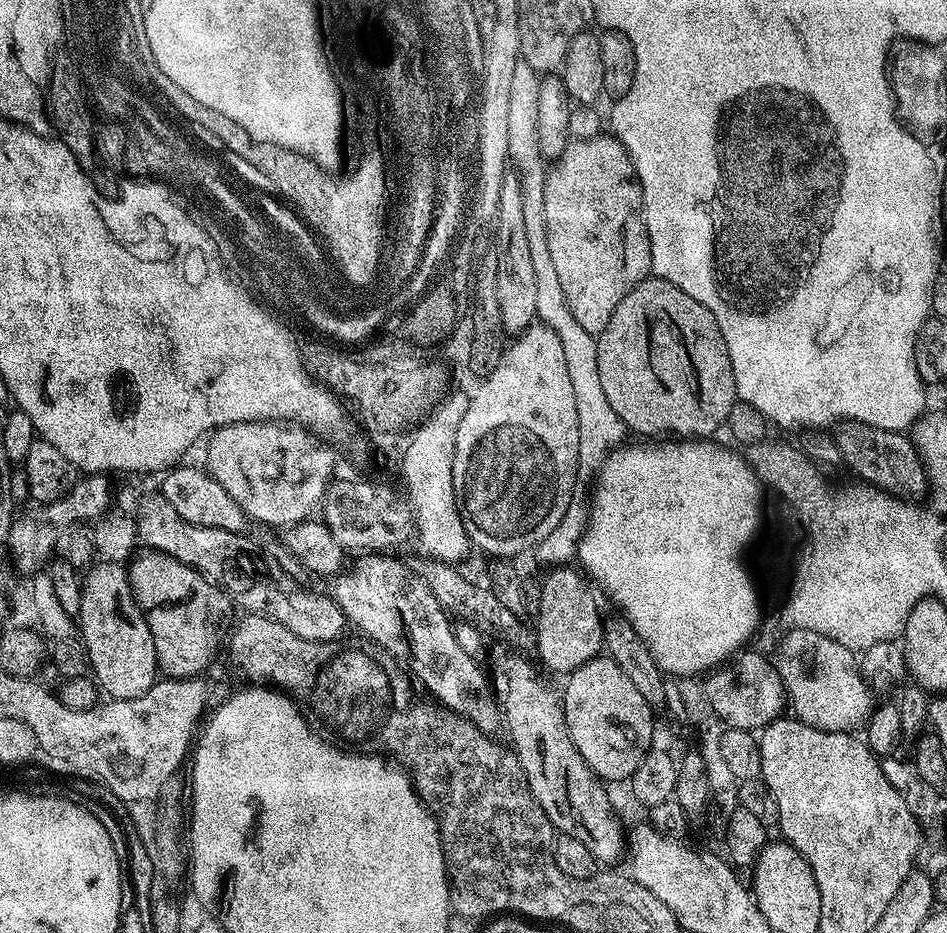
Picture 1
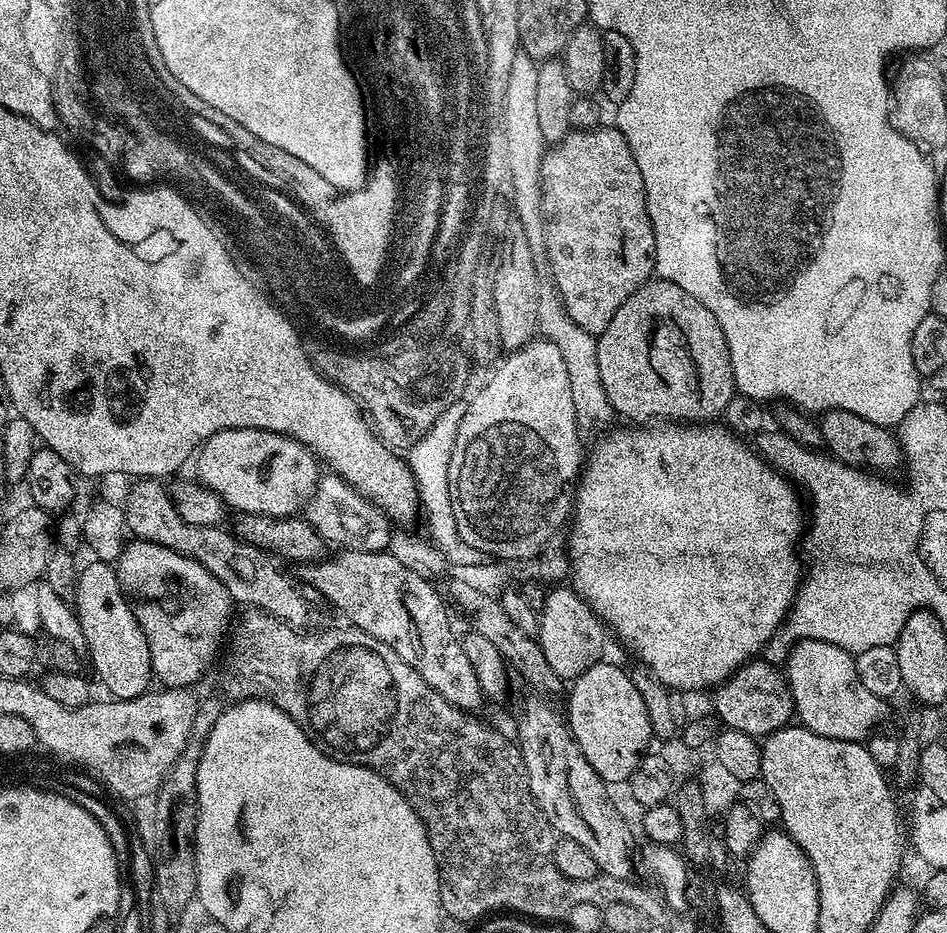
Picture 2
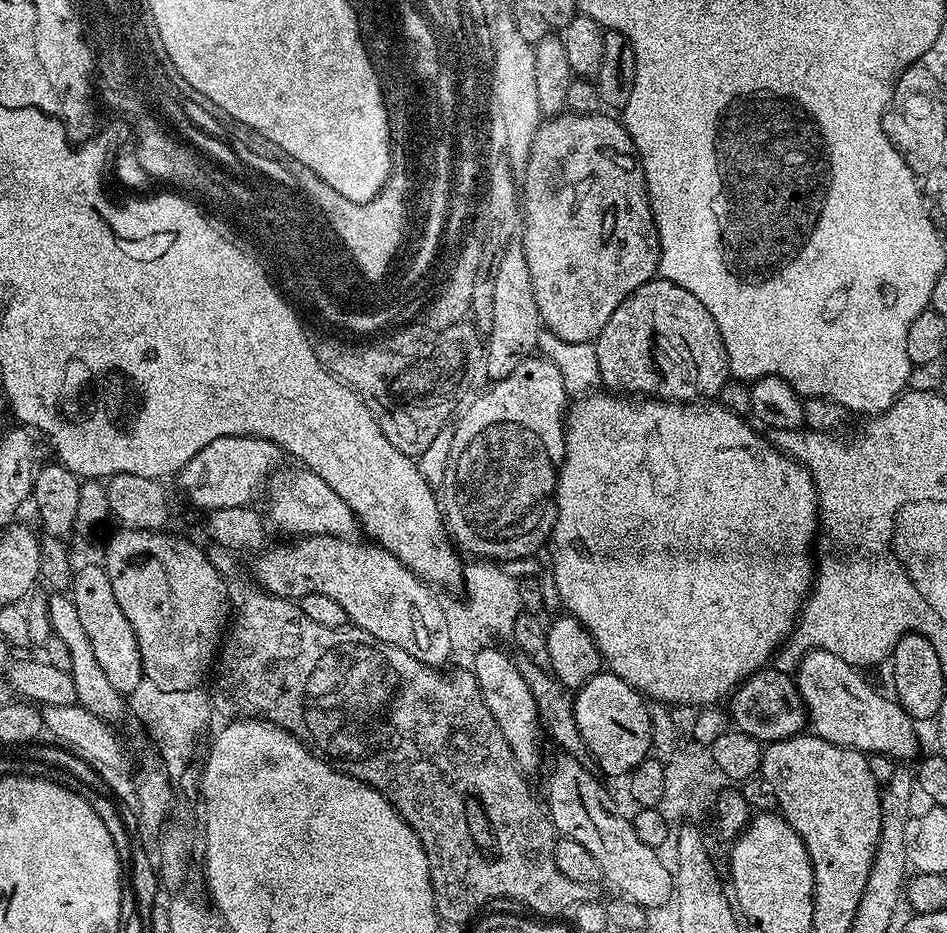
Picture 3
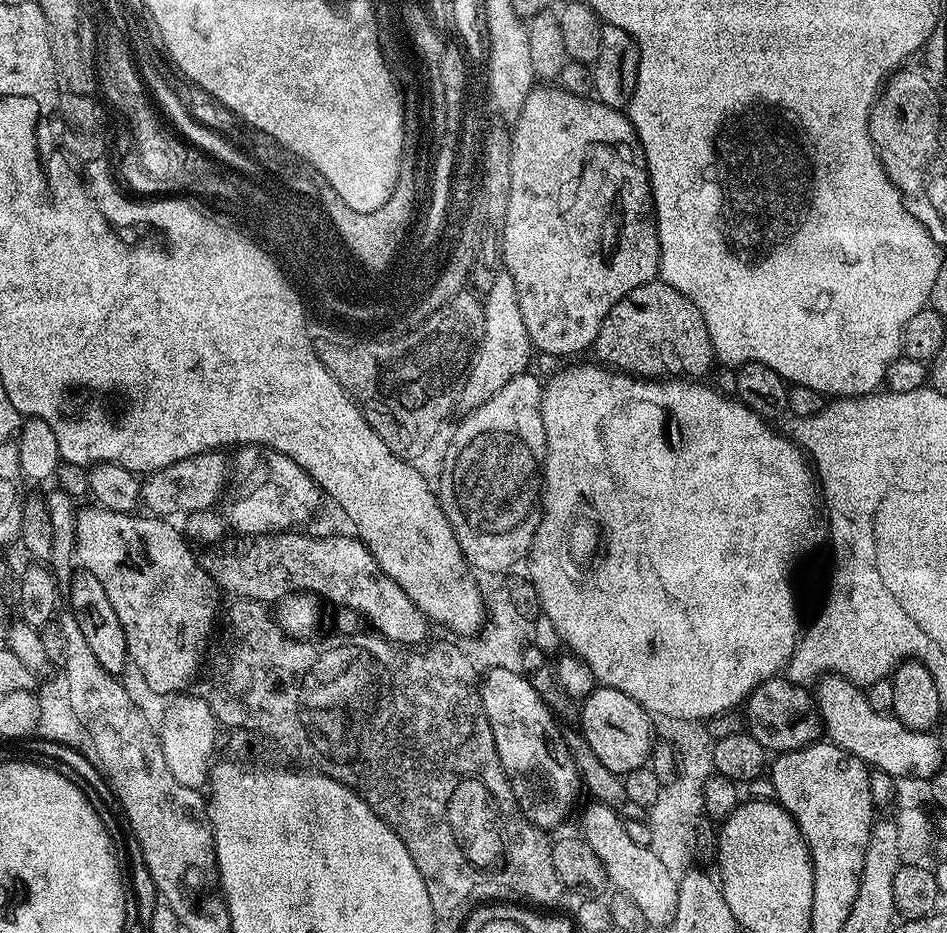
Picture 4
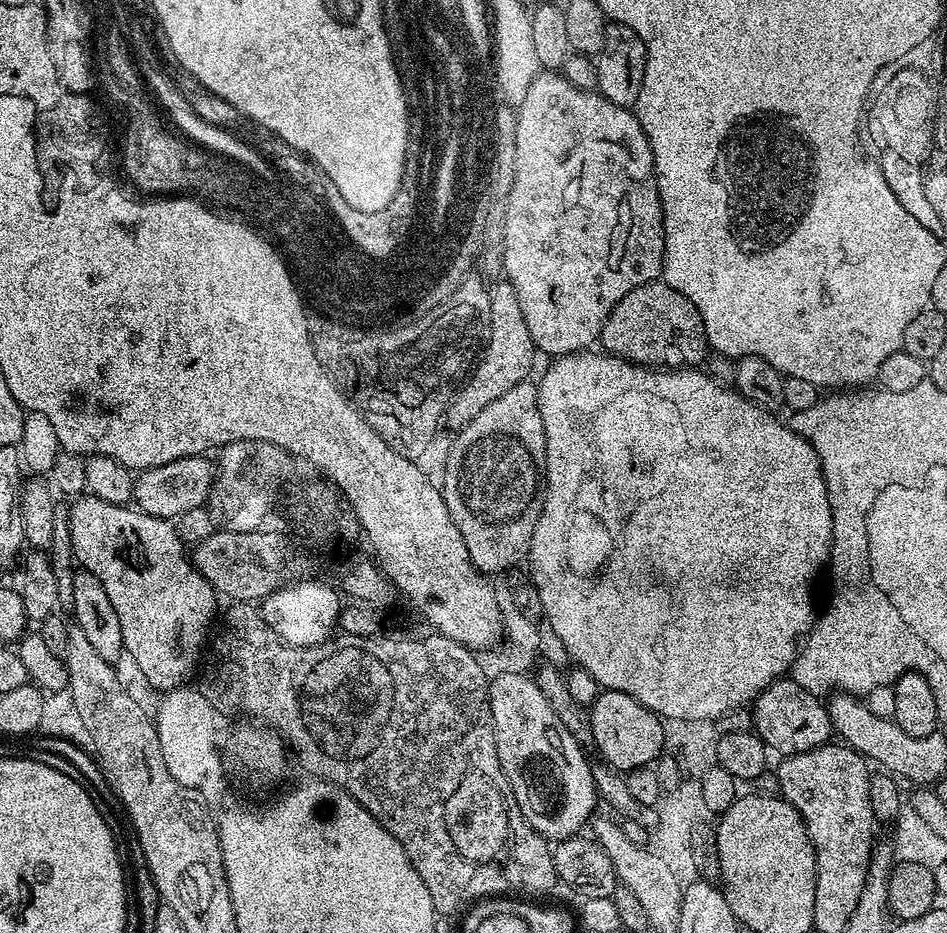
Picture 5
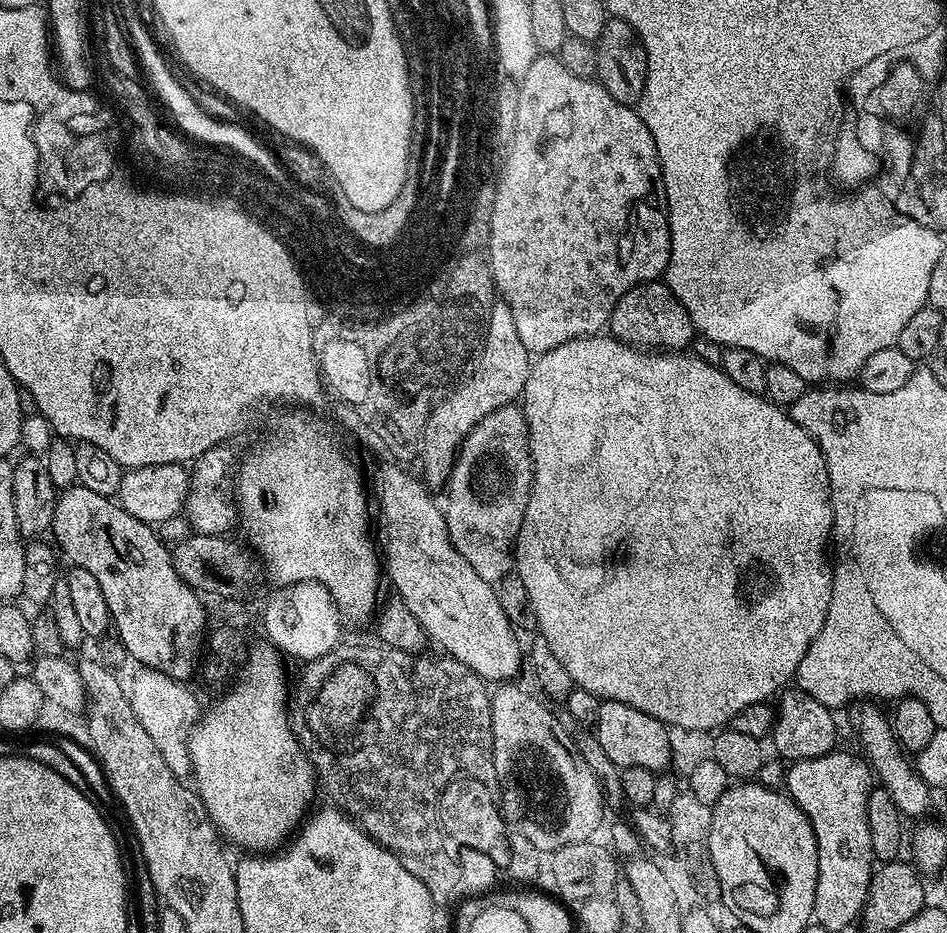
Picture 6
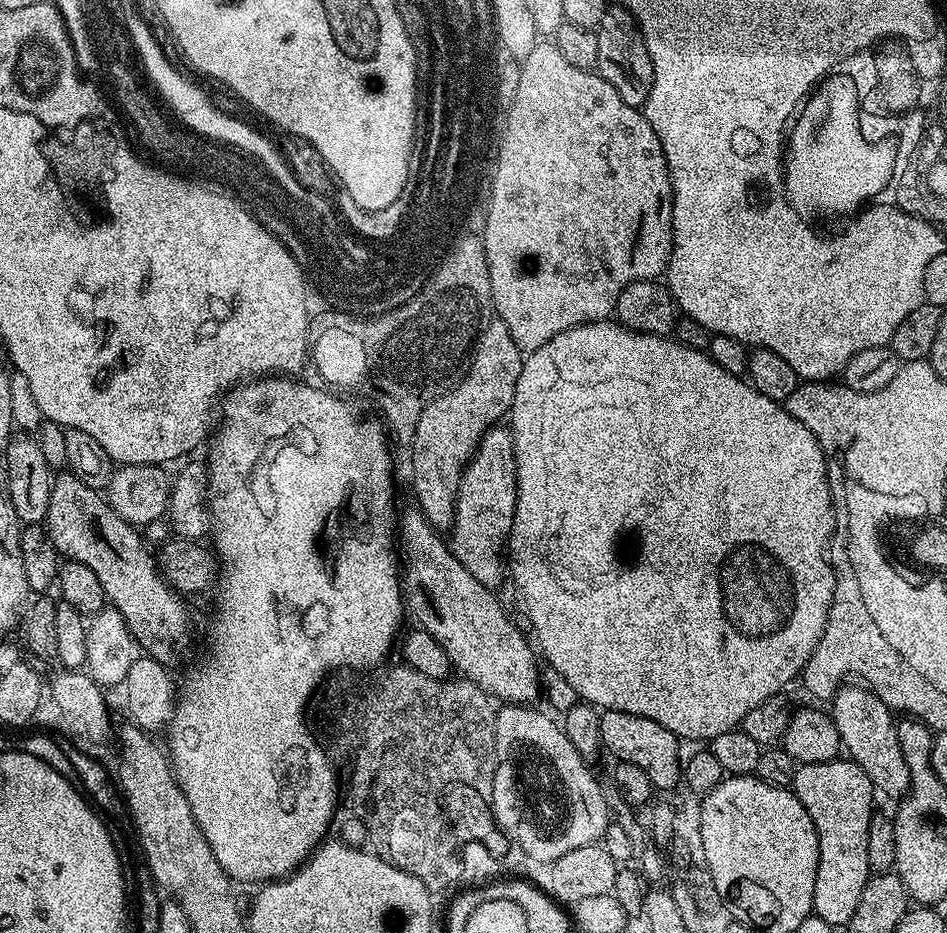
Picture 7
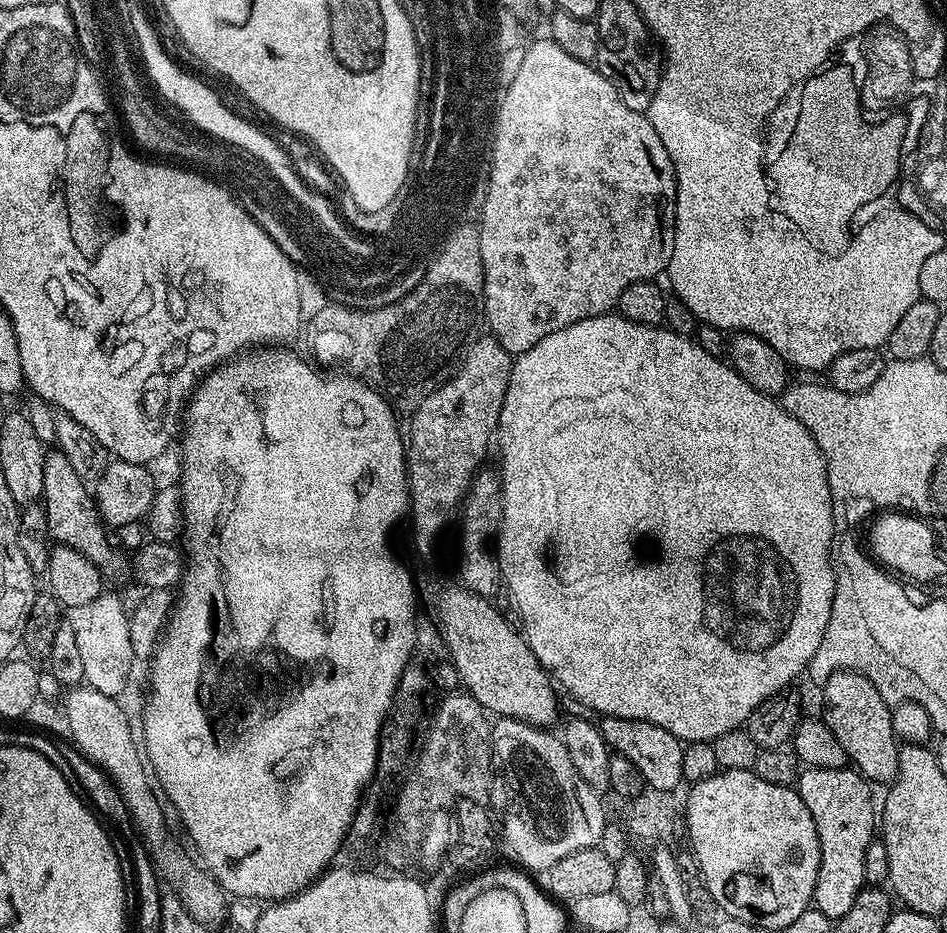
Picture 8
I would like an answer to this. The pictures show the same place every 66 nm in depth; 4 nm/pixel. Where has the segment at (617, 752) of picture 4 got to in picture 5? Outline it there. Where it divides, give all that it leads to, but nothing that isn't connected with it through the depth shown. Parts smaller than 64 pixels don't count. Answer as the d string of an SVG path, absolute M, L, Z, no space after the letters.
M601 691L590 705L588 716L599 759L617 773L655 765L665 751L661 717L630 698L630 694Z

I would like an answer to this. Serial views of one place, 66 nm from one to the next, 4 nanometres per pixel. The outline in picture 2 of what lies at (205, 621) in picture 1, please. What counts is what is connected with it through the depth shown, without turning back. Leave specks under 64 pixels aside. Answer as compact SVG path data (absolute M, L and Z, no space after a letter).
M133 539L125 543L114 567L118 582L130 597L136 613L136 621L146 634L150 646L152 674L157 681L161 680L164 688L186 688L189 680L195 680L201 669L212 659L220 633L224 631L225 620L228 620L228 591L210 570L206 570L194 558L178 554L166 546L154 542Z

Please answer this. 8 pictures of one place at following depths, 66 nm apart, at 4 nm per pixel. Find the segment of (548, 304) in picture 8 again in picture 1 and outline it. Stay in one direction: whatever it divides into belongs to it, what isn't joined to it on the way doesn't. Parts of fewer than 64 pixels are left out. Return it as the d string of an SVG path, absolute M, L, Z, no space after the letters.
M611 134L591 136L588 140L573 139L569 142L559 160L555 161L547 171L544 182L544 205L546 206L546 225L549 230L550 251L554 258L555 267L558 269L565 298L568 300L569 310L573 312L574 318L582 324L583 329L593 334L599 334L610 322L614 310L618 310L618 302L622 302L622 298L626 298L626 294L630 294L630 290L634 290L634 286L638 286L644 280L649 279L651 272L648 271L651 270L652 264L654 265L654 249L648 237L648 227L644 221L644 199L640 189L640 179L636 177L632 160L628 157L628 152L622 146L622 142Z

